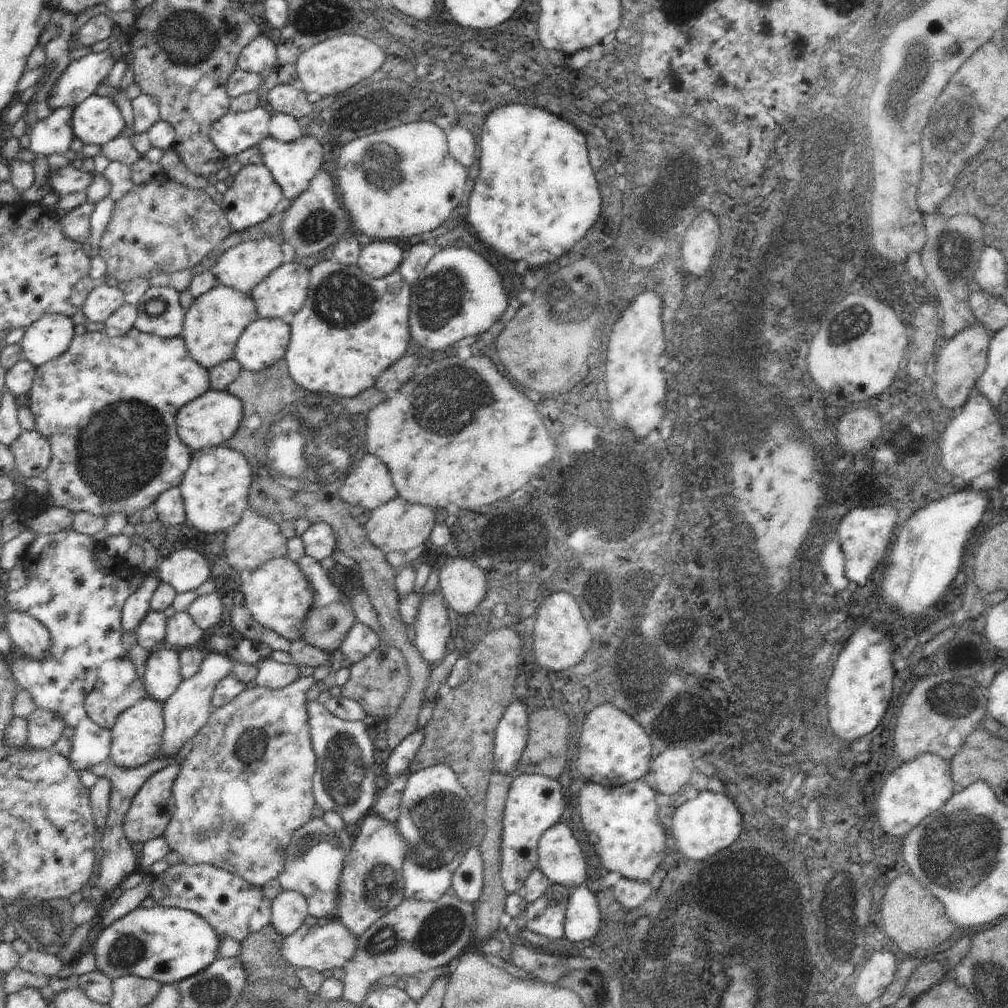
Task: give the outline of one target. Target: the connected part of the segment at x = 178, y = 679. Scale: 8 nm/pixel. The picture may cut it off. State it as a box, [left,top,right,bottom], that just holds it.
[143,650,184,703]

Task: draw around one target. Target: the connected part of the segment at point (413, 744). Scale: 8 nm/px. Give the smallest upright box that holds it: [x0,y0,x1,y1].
[385,728,425,783]

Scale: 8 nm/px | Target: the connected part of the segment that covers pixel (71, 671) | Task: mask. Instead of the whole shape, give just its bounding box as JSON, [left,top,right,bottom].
[2,530,143,772]

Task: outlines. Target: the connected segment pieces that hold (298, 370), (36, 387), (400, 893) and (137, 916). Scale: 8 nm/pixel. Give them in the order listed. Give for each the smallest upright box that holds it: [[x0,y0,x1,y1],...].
[[285,261,411,397],[29,327,209,518],[334,812,409,938],[89,907,219,985]]

